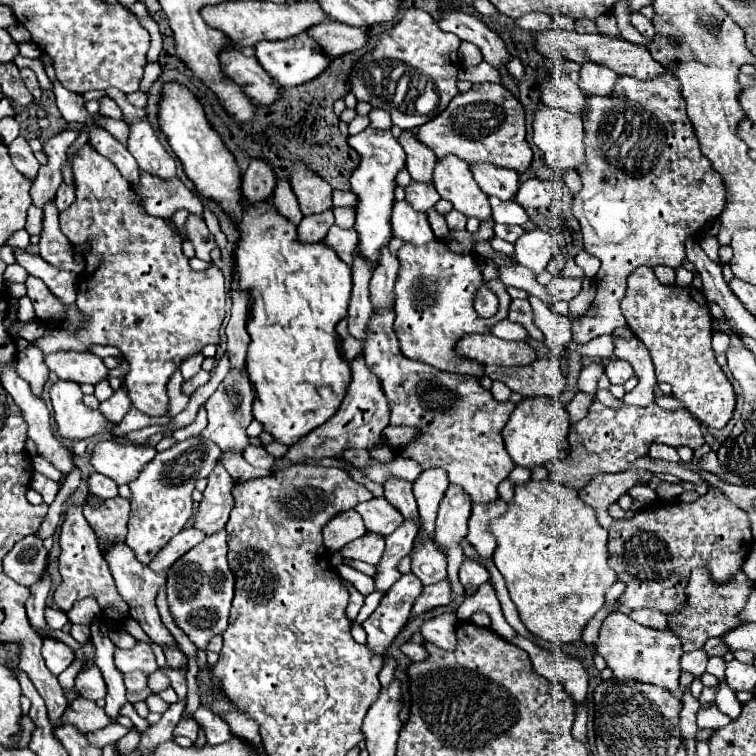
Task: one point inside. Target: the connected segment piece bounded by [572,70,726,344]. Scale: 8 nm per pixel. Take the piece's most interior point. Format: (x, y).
(646, 187)

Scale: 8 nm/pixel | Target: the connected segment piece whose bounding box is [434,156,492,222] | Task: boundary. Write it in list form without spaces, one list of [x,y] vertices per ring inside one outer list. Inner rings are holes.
[[[456,156],[438,160],[434,168],[434,188],[440,198],[452,202],[454,210],[462,212],[466,218],[478,218],[480,222],[492,220],[488,196],[478,188],[464,160]]]

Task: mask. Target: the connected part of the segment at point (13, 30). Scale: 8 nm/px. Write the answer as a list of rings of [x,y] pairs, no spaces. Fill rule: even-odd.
[[[15,23],[12,26],[9,26],[7,28],[9,34],[12,36],[12,39],[16,42],[16,43],[21,43],[24,41],[29,41],[31,39],[31,35],[28,32],[28,30],[26,28],[24,28],[24,26],[22,26],[22,24],[20,23]]]

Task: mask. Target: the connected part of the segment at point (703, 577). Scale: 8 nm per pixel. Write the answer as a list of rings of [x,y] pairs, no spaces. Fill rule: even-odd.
[[[706,568],[692,570],[692,576],[690,576],[688,588],[686,588],[688,604],[686,604],[686,608],[682,612],[672,614],[668,618],[670,630],[674,630],[674,634],[678,634],[678,638],[682,640],[682,652],[700,650],[708,638],[724,636],[732,628],[740,626],[742,620],[738,618],[738,612],[744,608],[746,598],[752,592],[752,586],[754,586],[754,582],[748,580],[748,576],[742,570],[738,570],[738,574],[730,582],[730,586],[728,584],[726,586],[716,586],[710,580],[710,574],[708,574]]]

